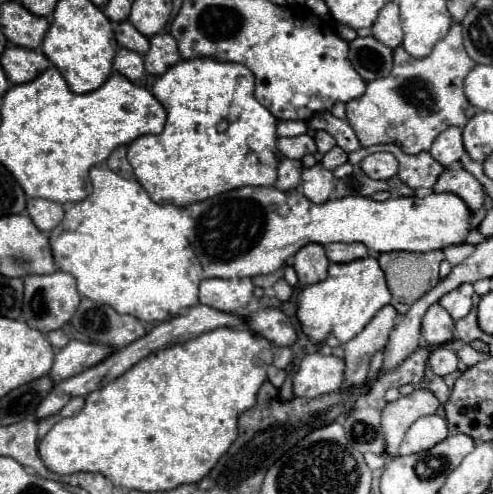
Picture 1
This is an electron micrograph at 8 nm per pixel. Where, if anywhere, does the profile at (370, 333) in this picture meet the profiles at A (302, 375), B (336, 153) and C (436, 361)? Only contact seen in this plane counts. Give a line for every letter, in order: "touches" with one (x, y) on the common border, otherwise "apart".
A: touches (344, 372)
B: apart
C: apart

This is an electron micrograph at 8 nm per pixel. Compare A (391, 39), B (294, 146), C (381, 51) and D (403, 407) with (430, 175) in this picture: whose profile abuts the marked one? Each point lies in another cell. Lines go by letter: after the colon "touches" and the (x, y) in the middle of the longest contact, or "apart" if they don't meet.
A: apart
B: apart
C: apart
D: apart

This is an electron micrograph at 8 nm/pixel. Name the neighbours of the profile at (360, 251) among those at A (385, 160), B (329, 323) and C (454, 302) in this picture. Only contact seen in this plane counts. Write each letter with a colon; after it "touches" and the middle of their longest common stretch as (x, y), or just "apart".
A: apart
B: touches (354, 259)
C: apart

